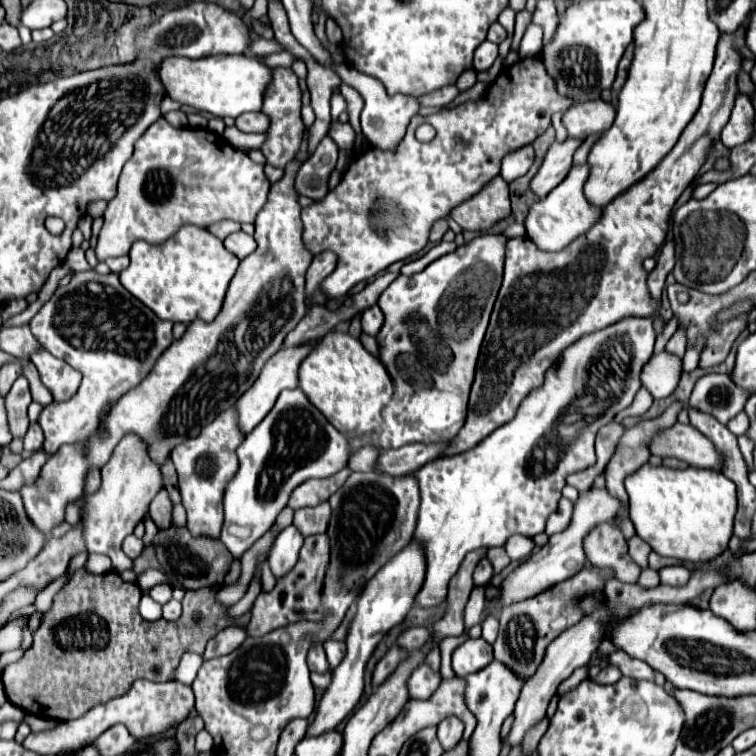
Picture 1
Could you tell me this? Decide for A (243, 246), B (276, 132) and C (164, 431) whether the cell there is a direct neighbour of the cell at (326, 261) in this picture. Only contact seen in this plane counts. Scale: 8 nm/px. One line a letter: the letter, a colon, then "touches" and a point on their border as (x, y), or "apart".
A: apart
B: apart
C: touches (305, 278)

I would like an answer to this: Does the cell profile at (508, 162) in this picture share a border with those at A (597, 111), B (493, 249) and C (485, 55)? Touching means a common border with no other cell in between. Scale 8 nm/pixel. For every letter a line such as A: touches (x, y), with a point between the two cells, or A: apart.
A: apart
B: apart
C: apart

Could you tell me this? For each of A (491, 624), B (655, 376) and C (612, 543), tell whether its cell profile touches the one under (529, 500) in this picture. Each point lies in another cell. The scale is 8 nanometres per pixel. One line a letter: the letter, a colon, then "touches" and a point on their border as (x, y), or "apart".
A: apart
B: touches (641, 370)
C: apart

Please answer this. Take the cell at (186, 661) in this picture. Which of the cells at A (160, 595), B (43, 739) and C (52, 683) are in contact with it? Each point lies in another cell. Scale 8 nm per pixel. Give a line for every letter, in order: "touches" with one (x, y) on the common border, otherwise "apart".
A: apart
B: touches (180, 683)
C: touches (180, 659)

